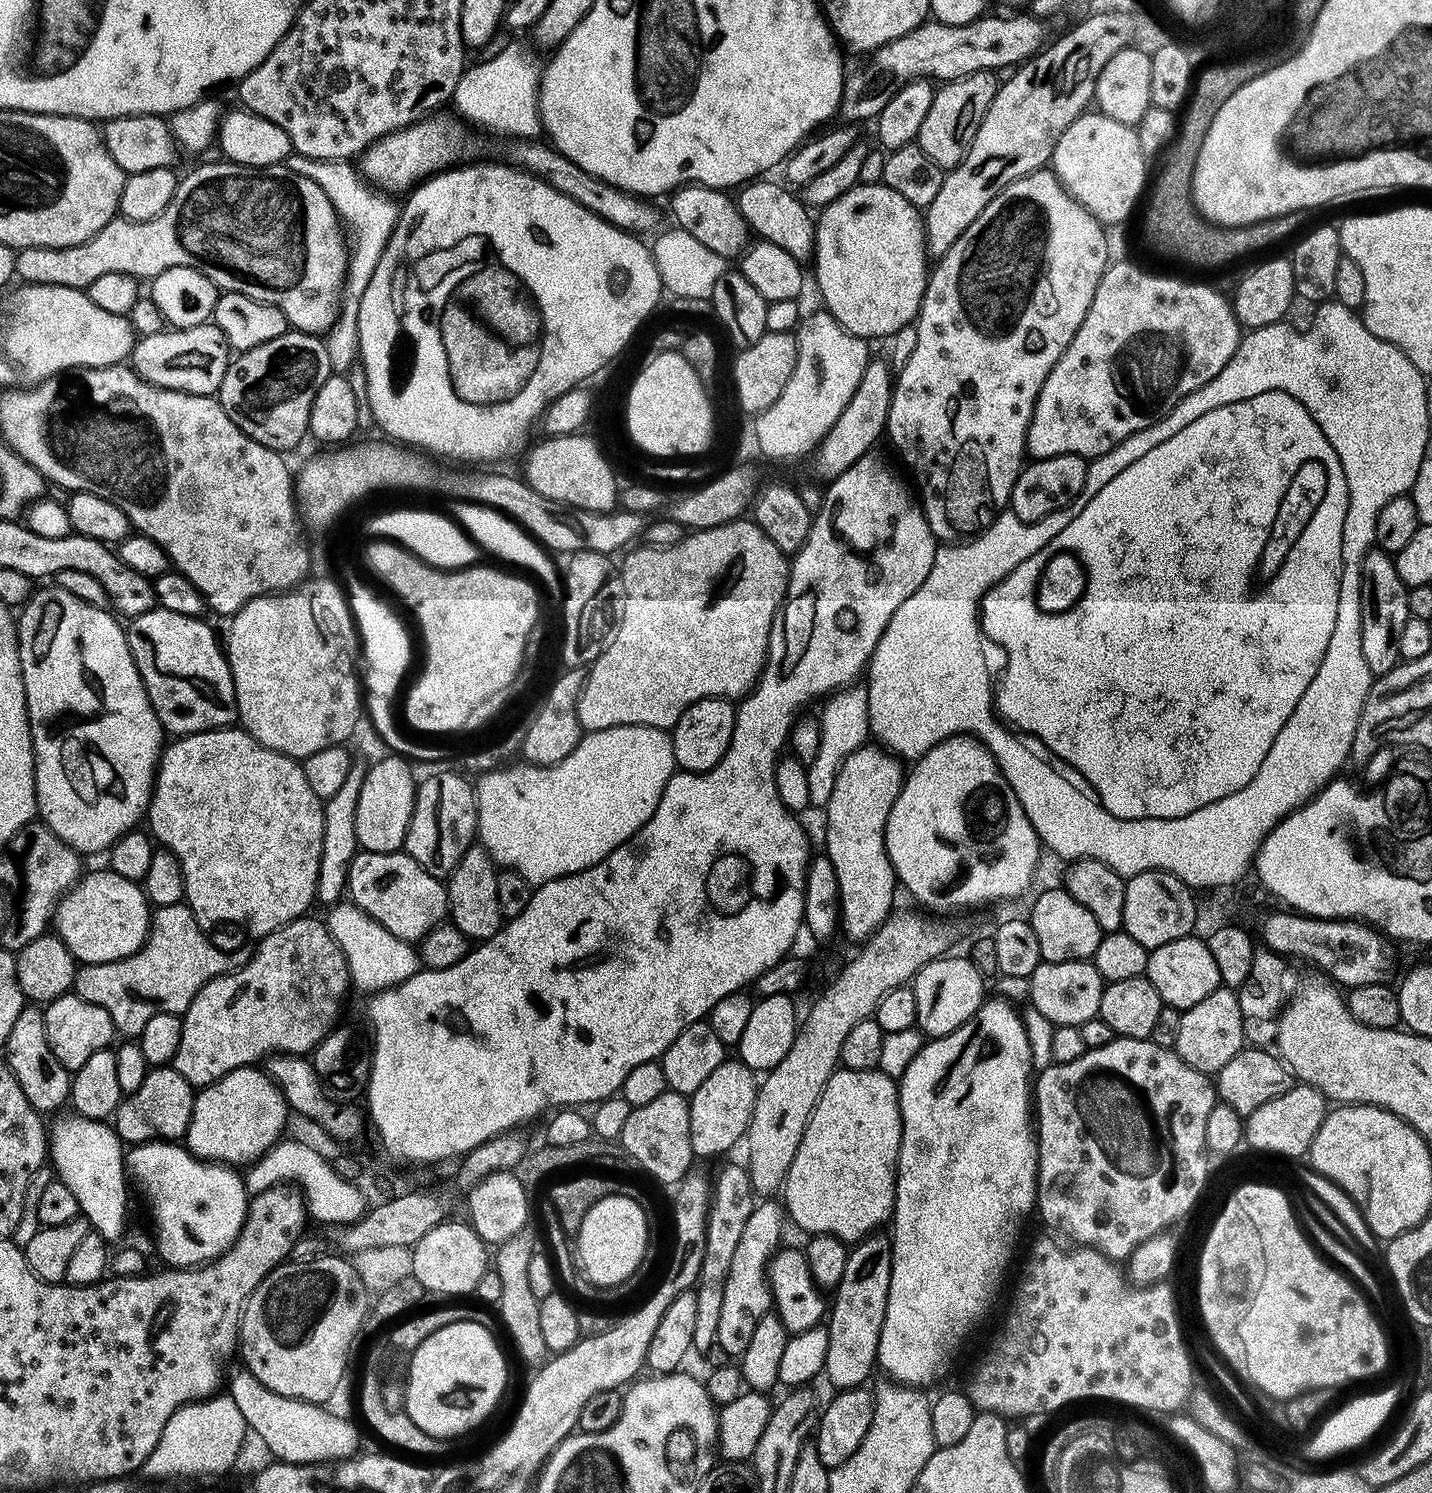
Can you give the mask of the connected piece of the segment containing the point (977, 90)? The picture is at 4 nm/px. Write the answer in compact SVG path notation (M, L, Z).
M975 72L961 80L947 81L935 89L932 105L922 122L922 130L918 143L922 151L942 170L959 167L970 150L974 136L986 118L986 110L990 110L990 102L994 102L994 94L998 87L997 77L991 72Z

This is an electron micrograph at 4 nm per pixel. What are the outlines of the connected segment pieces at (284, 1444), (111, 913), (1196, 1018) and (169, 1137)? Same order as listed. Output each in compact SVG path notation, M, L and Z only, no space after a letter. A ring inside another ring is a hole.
M245 1368L229 1373L226 1390L237 1403L251 1435L256 1435L276 1455L273 1457L277 1461L285 1464L327 1464L357 1455L355 1426L347 1424L343 1415L330 1413L323 1405L278 1395Z
M103 871L81 875L56 907L55 935L62 938L81 965L118 962L137 952L148 937L150 905L143 887L135 880L122 878L122 874Z
M1221 986L1214 990L1214 994L1202 998L1198 1006L1181 1011L1174 1051L1194 1070L1215 1074L1245 1047L1244 1027L1246 1021L1239 1009L1237 993L1231 987Z
M149 1067L146 1078L142 1078L142 1086L121 1099L114 1117L116 1135L128 1146L149 1144L151 1140L183 1141L188 1134L195 1101L194 1086L186 1082L186 1078L182 1078L176 1068Z

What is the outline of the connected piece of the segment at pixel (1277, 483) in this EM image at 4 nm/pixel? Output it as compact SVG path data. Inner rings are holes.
M1267 392L1267 393L1266 393L1266 394L1258 394L1258 395L1257 395L1257 396L1255 396L1255 397L1254 397L1254 398L1250 398L1250 399L1249 399L1249 400L1243 400L1243 401L1242 401L1242 402L1233 402L1233 403L1232 403L1232 404L1227 404L1227 405L1226 405L1226 406L1218 406L1218 407L1216 407L1216 408L1212 408L1212 409L1210 409L1210 410L1209 410L1209 411L1208 411L1208 412L1207 412L1207 413L1206 413L1206 414L1202 414L1202 415L1201 415L1201 416L1193 416L1193 417L1192 417L1192 421L1190 421L1190 423L1188 423L1188 425L1187 425L1187 426L1186 426L1186 427L1185 427L1185 428L1183 428L1183 429L1182 429L1182 430L1178 430L1178 431L1177 431L1177 432L1175 432L1175 433L1174 433L1174 434L1173 434L1173 435L1172 435L1172 436L1171 436L1171 437L1170 437L1170 438L1166 438L1166 439L1165 439L1165 440L1163 440L1163 442L1162 442L1162 443L1161 443L1161 444L1159 444L1159 445L1158 445L1158 446L1154 446L1154 447L1153 447L1153 448L1151 448L1151 450L1149 450L1149 452L1142 452L1142 453L1141 453L1141 454L1140 454L1140 457L1138 457L1138 459L1136 459L1136 461L1135 461L1135 462L1134 462L1134 463L1133 463L1133 464L1131 464L1131 465L1130 465L1130 466L1126 466L1126 468L1125 468L1125 469L1124 469L1124 470L1122 470L1122 472L1121 472L1121 473L1119 473L1119 474L1117 474L1117 476L1116 476L1116 477L1115 477L1115 478L1113 478L1113 480L1112 480L1112 481L1110 481L1110 482L1107 482L1107 484L1106 484L1106 486L1102 486L1102 488L1101 488L1101 489L1100 489L1100 490L1098 490L1098 491L1097 491L1097 492L1096 492L1096 493L1094 493L1094 494L1092 494L1092 495L1091 495L1091 496L1090 496L1090 499L1089 499L1089 500L1088 500L1088 501L1090 501L1090 502L1089 502L1089 504L1088 504L1088 505L1086 505L1086 506L1085 506L1085 508L1084 508L1084 509L1082 509L1082 510L1081 510L1081 512L1080 512L1080 513L1078 513L1078 514L1077 514L1077 516L1076 516L1076 517L1075 517L1075 515L1073 515L1073 516L1072 516L1072 517L1071 517L1071 519L1069 519L1069 521L1068 521L1068 524L1067 524L1067 525L1065 525L1065 526L1064 526L1064 528L1063 528L1063 529L1061 529L1061 531L1060 531L1060 532L1059 532L1059 533L1058 533L1058 534L1057 534L1057 536L1056 536L1056 537L1054 537L1054 538L1053 538L1053 539L1052 539L1052 540L1049 540L1049 541L1048 541L1048 543L1047 543L1047 544L1045 544L1045 545L1044 545L1044 547L1042 547L1042 548L1039 548L1039 549L1038 549L1038 550L1037 550L1037 551L1036 551L1036 552L1035 552L1035 554L1034 554L1034 555L1032 555L1032 556L1031 556L1031 557L1030 557L1030 558L1026 558L1026 562L1022 562L1022 563L1021 563L1021 564L1019 564L1019 565L1018 565L1018 566L1017 566L1017 567L1016 567L1016 569L1014 569L1014 570L1013 570L1013 572L1011 572L1011 574L1010 574L1010 575L1009 575L1009 576L1006 576L1006 577L1004 577L1004 579L1003 579L1003 580L1001 580L1001 581L999 581L999 583L997 583L997 584L996 584L996 585L995 585L995 586L993 586L993 587L991 587L991 588L989 588L989 589L988 589L988 591L987 591L987 592L985 592L985 594L984 594L984 598L983 598L983 601L982 601L982 632L983 632L983 635L984 635L984 636L985 636L985 637L988 637L988 639L990 639L990 640L993 640L993 641L994 641L994 642L1003 642L1003 643L1004 643L1004 645L1007 645L1007 647L1008 647L1008 652L1011 652L1011 668L1008 668L1008 673L1007 673L1007 677L1006 677L1006 678L1005 678L1005 679L1003 679L1003 683L1002 683L1002 690L1001 690L1001 691L999 691L999 693L1000 693L1000 697L999 697L999 698L1000 698L1000 701L1001 701L1001 702L1002 702L1002 705L1003 705L1003 709L1004 709L1004 712L1007 712L1007 713L1008 713L1008 716L1011 716L1011 718L1012 718L1012 719L1013 719L1013 720L1016 720L1016 721L1017 721L1017 723L1020 723L1020 724L1021 724L1021 727L1025 727L1025 728L1028 728L1028 732L1036 732L1036 736L1040 736L1040 740L1044 740L1044 744L1052 744L1052 748L1055 748L1055 749L1056 749L1056 751L1057 751L1057 752L1060 752L1060 754L1061 754L1061 756L1067 756L1067 758L1068 758L1068 760L1072 760L1072 763L1073 763L1073 764L1079 764L1079 765L1080 765L1080 768L1082 768L1082 769L1083 769L1083 770L1084 770L1084 772L1087 772L1087 774L1088 774L1088 777L1091 777L1091 779L1092 779L1092 782L1093 782L1093 783L1096 783L1096 785L1097 785L1097 788L1100 788L1100 792L1103 792L1103 795L1104 795L1104 803L1105 803L1105 804L1107 804L1107 806L1108 806L1108 808L1110 808L1110 809L1111 809L1111 810L1112 810L1112 812L1116 812L1116 813L1119 813L1119 816L1122 816L1122 817L1123 817L1123 818L1131 818L1131 817L1133 817L1133 816L1136 816L1136 817L1137 817L1137 818L1139 818L1139 819L1148 819L1148 818L1170 818L1170 819L1172 819L1172 818L1180 818L1180 817L1181 817L1181 815L1182 815L1182 814L1189 814L1189 812L1191 812L1191 810L1193 810L1193 809L1195 809L1195 808L1196 808L1196 806L1197 806L1197 805L1199 805L1199 804L1209 804L1209 802L1211 802L1211 801L1213 801L1213 799L1214 799L1214 798L1222 798L1222 797L1224 797L1224 796L1225 796L1225 794L1227 794L1227 793L1229 793L1229 792L1230 792L1230 791L1233 791L1233 790L1239 790L1239 789L1240 789L1240 788L1241 788L1241 786L1243 786L1243 784L1244 784L1244 782L1245 782L1245 780L1246 780L1246 779L1250 779L1250 778L1254 778L1254 774L1258 774L1258 766L1262 766L1262 758L1266 758L1266 750L1270 750L1270 746L1274 746L1274 738L1278 738L1278 730L1282 730L1282 726L1286 726L1286 722L1287 722L1287 721L1288 721L1288 719L1289 719L1289 718L1290 718L1290 714L1294 714L1294 706L1298 706L1298 698L1302 698L1302 694L1306 694L1306 686L1310 686L1310 682L1314 682L1314 674L1318 674L1318 666L1319 666L1319 665L1320 665L1320 663L1321 663L1321 662L1322 662L1322 658L1323 658L1323 657L1324 657L1324 655L1325 655L1325 654L1326 654L1326 646L1330 646L1330 634L1334 634L1334 622L1335 622L1335 621L1336 621L1336 619L1337 619L1337 618L1338 618L1338 602L1339 602L1339 580L1340 580L1340 579L1341 579L1341 578L1342 578L1342 522L1343 522L1343 521L1344 521L1344 519L1345 519L1345 518L1346 518L1346 506L1347 506L1347 505L1348 505L1348 487L1347 487L1347 486L1346 486L1346 478L1345 478L1345 477L1344 477L1344 476L1343 476L1343 474L1340 474L1340 475L1336 475L1336 476L1312 476L1312 472L1311 472L1311 468L1312 468L1312 464L1311 464L1311 462L1312 462L1312 461L1314 461L1314 460L1316 460L1316 459L1318 459L1318 458L1319 458L1319 456L1320 456L1320 444L1321 444L1321 445L1322 445L1322 437L1321 437L1321 435L1320 435L1320 431L1319 431L1319 430L1318 430L1318 426L1314 426L1314 425L1313 425L1313 424L1312 424L1312 416L1311 416L1311 414L1310 414L1310 413L1309 413L1309 412L1306 412L1306 411L1304 411L1304 408L1303 408L1303 407L1302 407L1302 406L1301 406L1301 404L1300 404L1300 402L1299 402L1299 401L1297 401L1297 400L1292 400L1292 399L1291 399L1291 398L1290 398L1290 394L1289 394L1289 393L1288 393L1288 392Z

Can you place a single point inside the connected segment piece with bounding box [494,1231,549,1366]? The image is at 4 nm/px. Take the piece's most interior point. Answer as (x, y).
(519, 1310)

